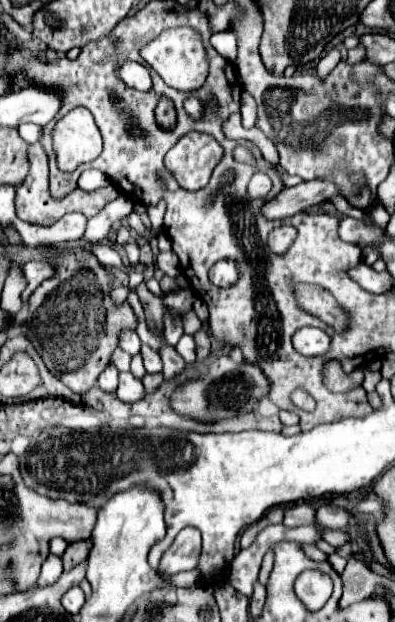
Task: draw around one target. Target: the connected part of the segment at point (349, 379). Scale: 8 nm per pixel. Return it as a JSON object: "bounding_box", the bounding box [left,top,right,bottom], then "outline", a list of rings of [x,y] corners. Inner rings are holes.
{"bounding_box":[323,359,363,392],"outline":[[[332,359],[324,365],[323,378],[329,390],[333,390],[333,392],[349,392],[351,388],[361,386],[363,370],[357,368],[351,374],[345,374],[338,360]]]}

